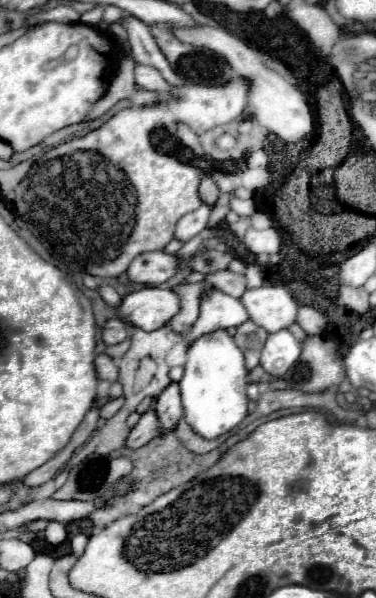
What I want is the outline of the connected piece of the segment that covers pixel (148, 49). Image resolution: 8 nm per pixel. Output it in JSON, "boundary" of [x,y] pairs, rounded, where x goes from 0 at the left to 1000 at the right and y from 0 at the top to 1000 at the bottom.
{"boundary":[[[338,27],[322,30],[322,40],[338,47],[343,54],[343,77],[354,87],[354,100],[364,107],[386,107],[386,110],[407,110],[412,117],[428,120],[428,127],[455,140],[455,144],[487,144],[497,140],[449,107],[449,100],[439,97],[439,90],[423,84],[412,64],[402,60],[402,50],[391,40],[380,40],[375,33]]]}

